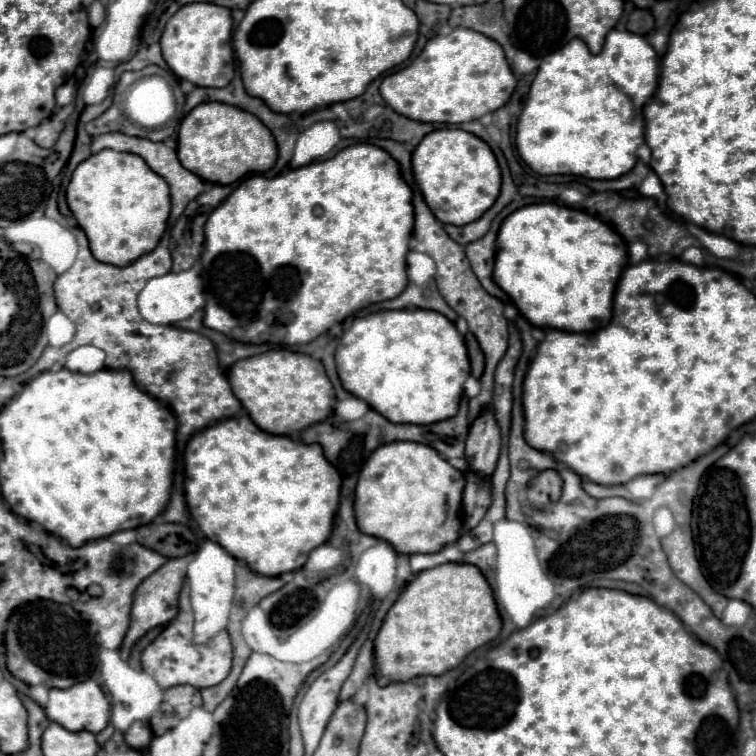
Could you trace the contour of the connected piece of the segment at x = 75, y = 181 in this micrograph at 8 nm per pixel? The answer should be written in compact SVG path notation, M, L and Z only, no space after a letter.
M102 149L76 167L66 189L66 203L84 229L94 259L126 267L158 245L170 215L170 189L142 157Z

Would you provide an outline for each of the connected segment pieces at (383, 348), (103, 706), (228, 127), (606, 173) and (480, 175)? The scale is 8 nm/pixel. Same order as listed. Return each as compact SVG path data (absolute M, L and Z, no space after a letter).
M400 309L356 317L352 327L342 335L338 343L336 369L342 387L348 393L364 399L388 421L432 425L456 415L462 397L462 385L470 373L470 361L464 337L442 313L428 309Z
M88 679L70 689L50 689L50 699L44 711L50 721L68 731L100 733L108 725L110 703L100 685Z
M200 103L198 107L194 107L194 111L190 111L184 117L180 131L178 131L178 159L180 159L182 167L186 167L188 171L192 171L194 175L198 175L204 181L218 183L218 185L232 185L232 183L244 179L246 175L270 171L276 163L276 153L278 151L276 151L274 137L262 125L262 121L256 119L248 111L238 109L234 105L226 105L226 103Z
M610 31L610 35L606 37L604 49L598 55L590 55L586 43L582 43L582 39L572 39L566 47L562 47L560 51L554 51L550 55L546 55L538 67L538 73L530 85L530 93L528 93L528 103L518 119L516 125L516 149L522 157L522 161L536 171L538 175L578 175L578 177L586 177L586 179L618 179L620 175L632 171L632 167L636 165L636 149L640 143L644 143L644 119L642 119L642 107L644 103L654 95L658 87L658 55L652 49L652 45L634 33L628 31Z
M438 129L426 135L412 153L412 171L426 205L442 223L466 225L476 221L500 193L500 167L492 149L462 129Z

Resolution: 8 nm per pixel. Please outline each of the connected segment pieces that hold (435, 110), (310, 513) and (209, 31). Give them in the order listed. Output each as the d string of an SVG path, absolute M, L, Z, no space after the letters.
M458 27L448 35L432 37L426 43L424 51L408 67L386 75L380 85L380 95L398 115L404 115L408 119L422 121L422 123L458 125L458 123L480 119L482 115L504 107L510 101L514 89L516 89L516 77L510 71L502 47L482 33Z
M244 413L194 433L186 445L184 461L184 491L192 519L198 523L206 539L222 545L232 557L244 561L252 571L268 577L298 571L306 563L308 553L326 543L330 537L342 479L338 471L326 463L318 445L304 445L292 437L270 435L258 429Z
M190 3L176 11L160 37L162 55L174 75L198 87L226 87L234 77L230 9L212 3Z

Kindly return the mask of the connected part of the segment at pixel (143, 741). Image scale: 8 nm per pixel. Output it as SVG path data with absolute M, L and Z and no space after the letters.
M134 721L130 725L130 729L124 733L124 739L126 743L132 747L132 749L144 749L148 747L148 743L152 741L152 731L148 727L148 723L144 721Z

